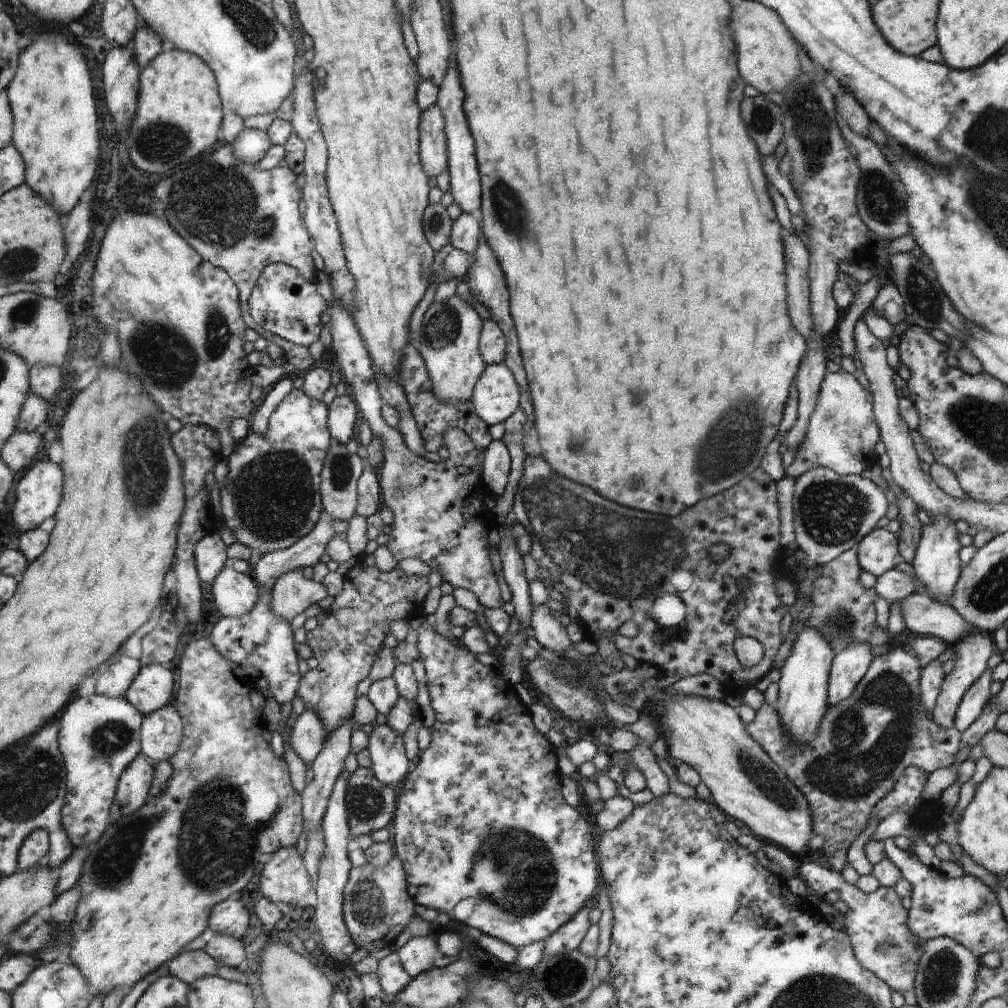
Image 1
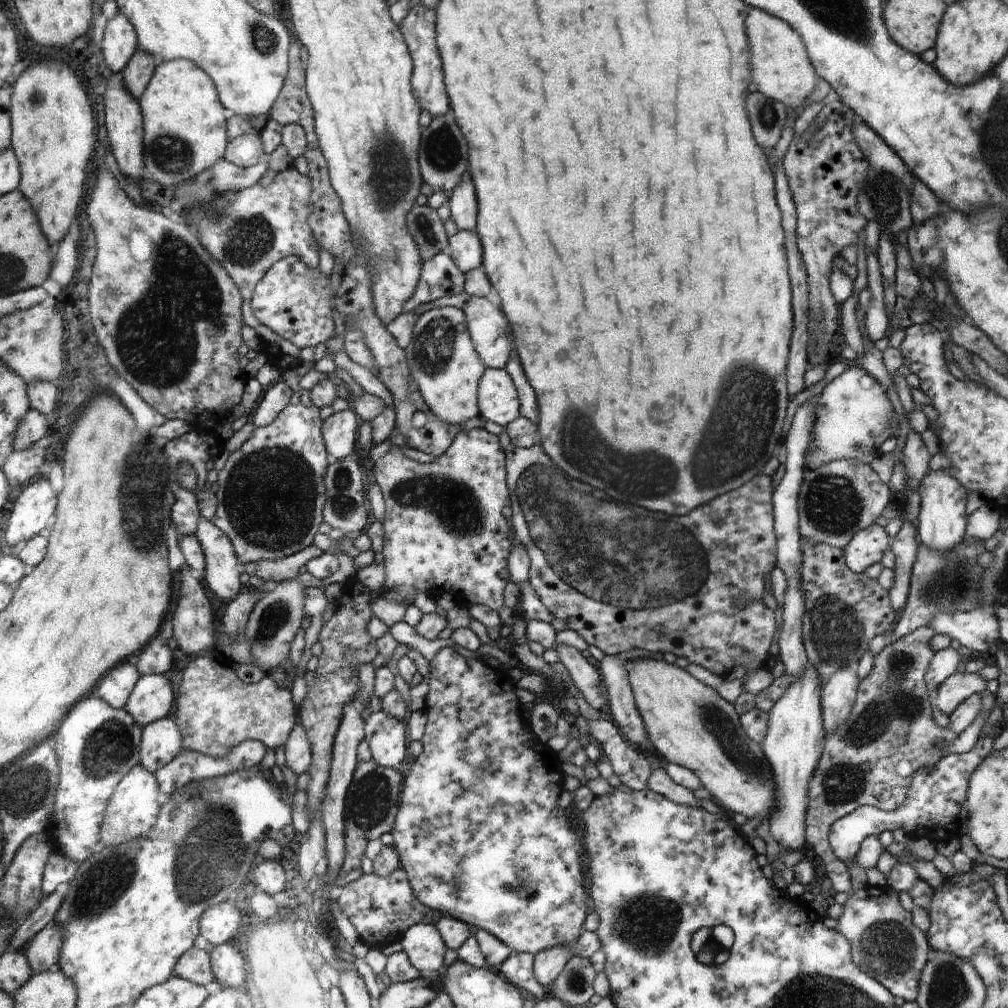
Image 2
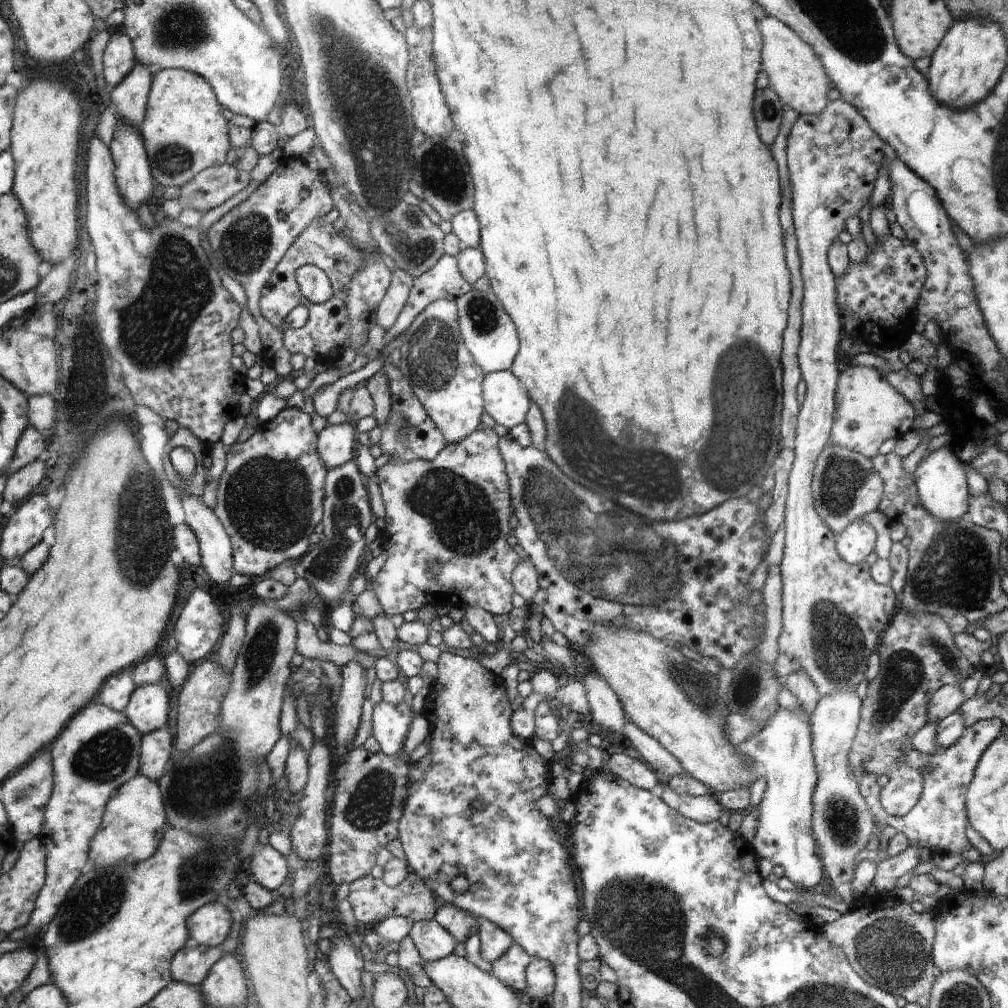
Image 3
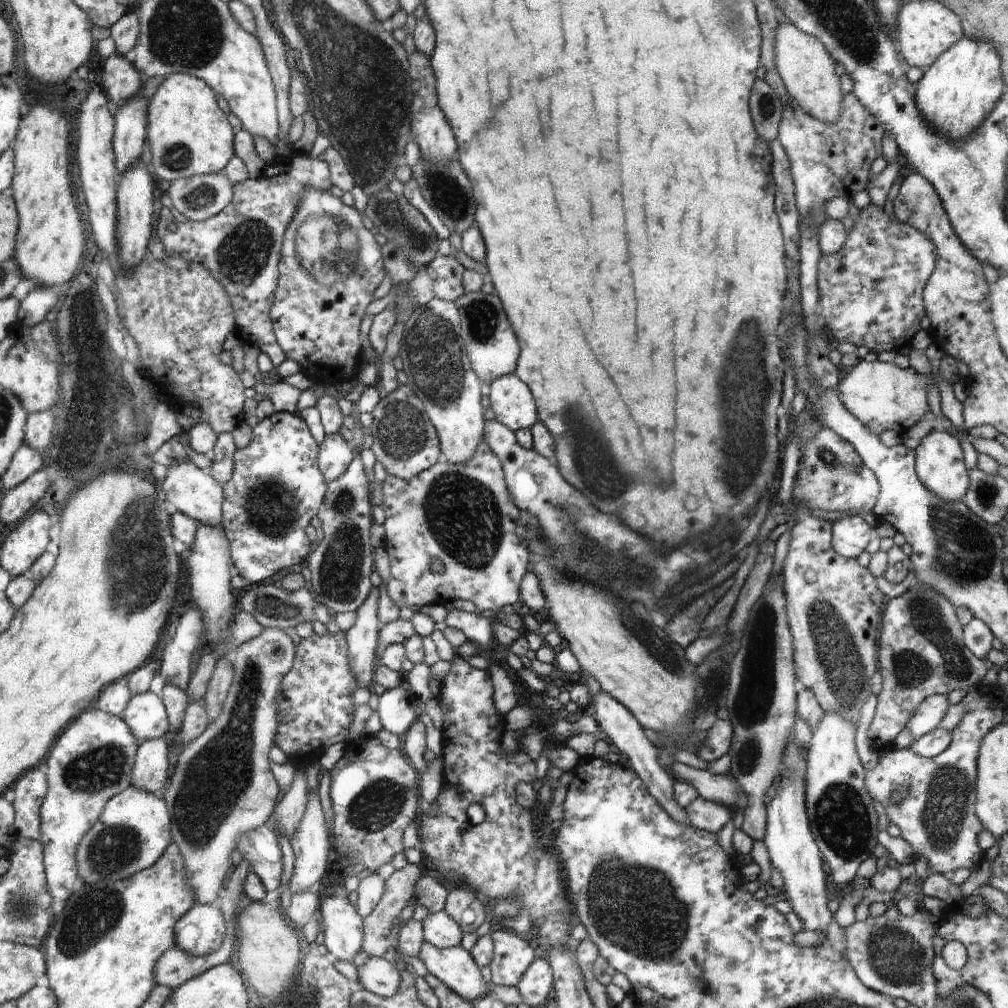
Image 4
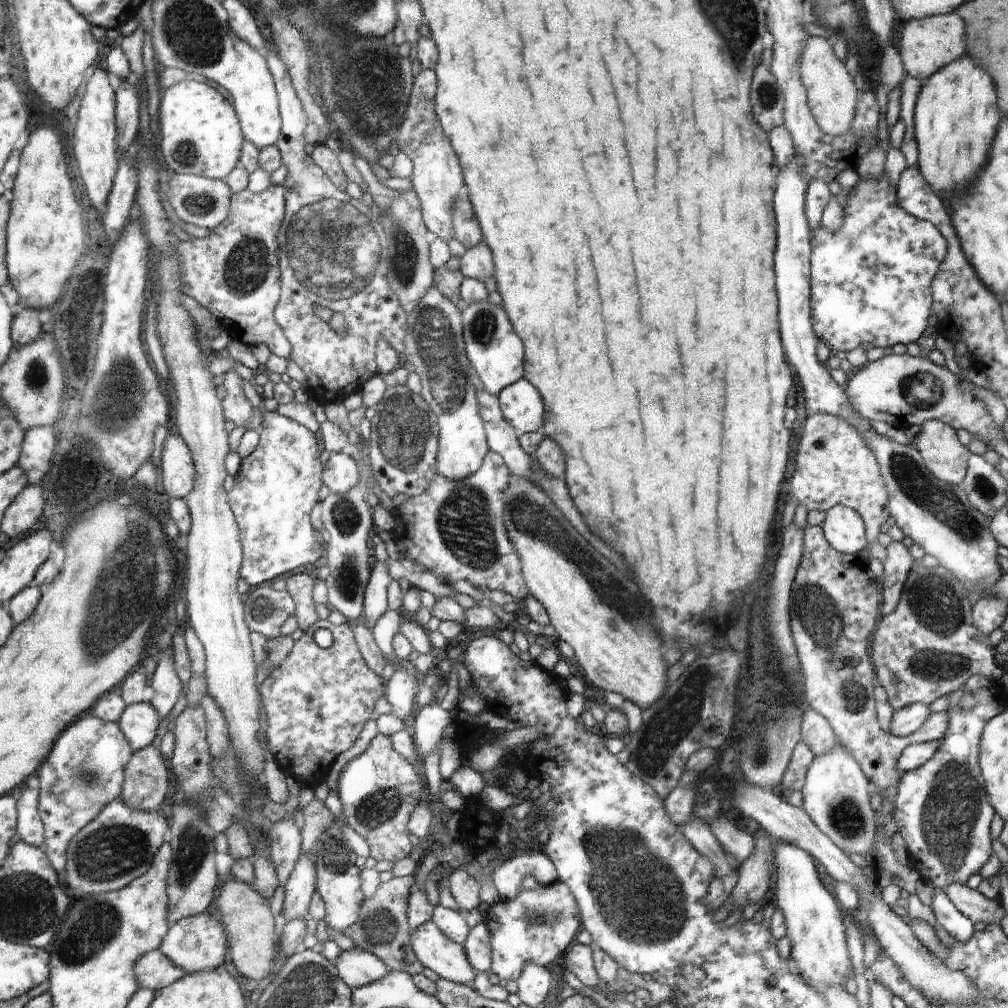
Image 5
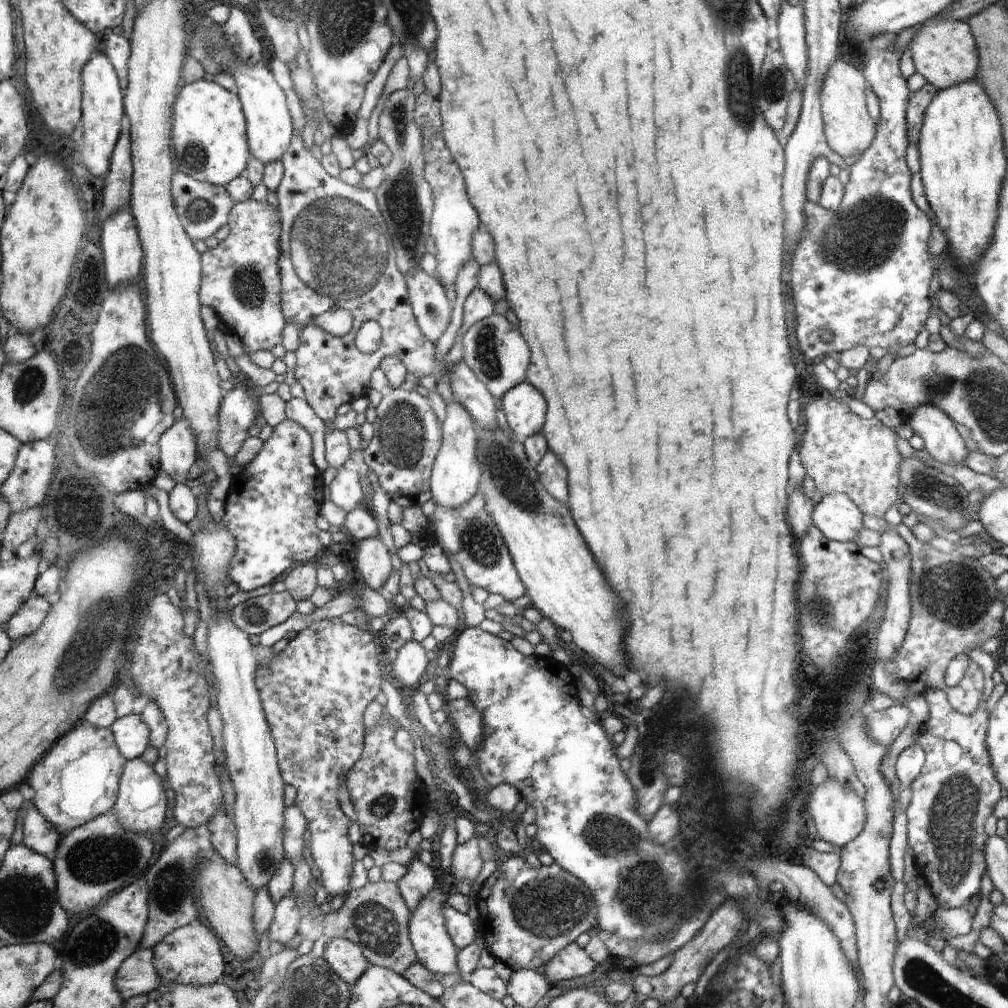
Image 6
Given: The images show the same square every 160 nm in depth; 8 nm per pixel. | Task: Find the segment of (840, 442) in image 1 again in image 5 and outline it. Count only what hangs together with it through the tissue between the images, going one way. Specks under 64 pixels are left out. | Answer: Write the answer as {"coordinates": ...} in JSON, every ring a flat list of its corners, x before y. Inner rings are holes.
{"coordinates":[[907,353,899,356,890,354,875,362,868,362,843,387,854,410,870,422,884,421,894,427,906,429,909,426,922,426,926,420,940,420,953,428,968,431,973,438,983,441,986,445,998,440,1006,441,1003,425,998,426,992,420,985,403,974,398,974,386,962,382,946,366,936,366,921,356,914,358]]}

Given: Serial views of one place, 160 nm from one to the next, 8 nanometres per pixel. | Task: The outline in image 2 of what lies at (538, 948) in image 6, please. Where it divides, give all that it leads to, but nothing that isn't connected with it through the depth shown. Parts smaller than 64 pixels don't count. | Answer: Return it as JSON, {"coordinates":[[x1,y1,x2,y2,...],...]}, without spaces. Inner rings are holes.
{"coordinates":[[513,951,509,958,499,967,499,971,506,976,508,981,514,981,518,988,526,991,529,997,542,998,547,994,546,989,537,981,533,975,533,963,536,956,532,953]]}

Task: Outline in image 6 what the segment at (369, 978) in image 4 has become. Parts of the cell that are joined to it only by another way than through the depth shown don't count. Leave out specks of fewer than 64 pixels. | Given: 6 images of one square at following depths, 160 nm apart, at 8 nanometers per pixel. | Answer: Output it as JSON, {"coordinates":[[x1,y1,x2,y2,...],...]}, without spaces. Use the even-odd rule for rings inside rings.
{"coordinates":[[332,938,332,940,327,940,325,946,325,952,323,960,329,962,330,968,337,973,345,984,355,984,363,975,365,975,366,970,370,968,368,960,366,960,364,954,362,953,361,947,354,944,354,942,344,939,344,938]]}

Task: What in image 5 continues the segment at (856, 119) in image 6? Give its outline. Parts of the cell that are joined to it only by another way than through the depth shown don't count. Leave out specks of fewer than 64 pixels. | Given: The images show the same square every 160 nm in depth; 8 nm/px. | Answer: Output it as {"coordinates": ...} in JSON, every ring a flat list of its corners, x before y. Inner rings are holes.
{"coordinates":[[808,36,806,46,802,50,802,60,800,60,800,80,806,88,808,106,821,130,832,136,846,134,852,128,854,116,858,112,858,90,856,90,854,80,848,74,844,62,840,62,836,58,836,54,826,38]]}

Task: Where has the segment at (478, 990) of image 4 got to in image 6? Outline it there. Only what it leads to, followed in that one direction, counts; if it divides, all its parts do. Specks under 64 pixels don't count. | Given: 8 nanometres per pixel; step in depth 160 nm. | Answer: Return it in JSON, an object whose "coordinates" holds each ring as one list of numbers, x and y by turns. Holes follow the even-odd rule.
{"coordinates":[[437,883,424,898,418,907,410,914,408,922,409,938,416,952,420,964,430,970,434,975,444,977,446,974,458,973,458,948,454,945,453,938,449,936,448,925,445,924,443,913,446,904,446,894,437,888]]}

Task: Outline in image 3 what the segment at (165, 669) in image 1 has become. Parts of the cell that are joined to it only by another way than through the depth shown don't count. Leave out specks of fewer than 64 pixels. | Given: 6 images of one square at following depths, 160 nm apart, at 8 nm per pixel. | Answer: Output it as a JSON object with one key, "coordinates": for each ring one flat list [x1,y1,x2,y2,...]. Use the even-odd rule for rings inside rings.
{"coordinates":[[136,686,124,710,128,719,143,733,162,729,168,722,168,692,160,686]]}

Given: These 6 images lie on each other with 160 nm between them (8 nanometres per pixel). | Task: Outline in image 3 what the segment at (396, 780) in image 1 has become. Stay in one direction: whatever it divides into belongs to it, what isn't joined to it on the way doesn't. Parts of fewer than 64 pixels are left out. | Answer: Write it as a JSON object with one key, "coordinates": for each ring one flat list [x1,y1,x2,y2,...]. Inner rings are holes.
{"coordinates":[[383,700,375,704,372,736,384,754,392,756,402,753,413,715,413,710,405,701,392,704]]}

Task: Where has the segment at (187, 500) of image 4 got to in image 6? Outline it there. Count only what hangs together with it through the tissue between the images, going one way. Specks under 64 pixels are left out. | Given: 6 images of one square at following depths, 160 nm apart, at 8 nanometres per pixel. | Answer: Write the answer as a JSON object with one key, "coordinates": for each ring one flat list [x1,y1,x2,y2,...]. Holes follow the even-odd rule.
{"coordinates":[[182,416,172,428,161,436,161,466,162,471,170,474,176,484,187,486,186,475,197,460,194,432,188,420]]}

